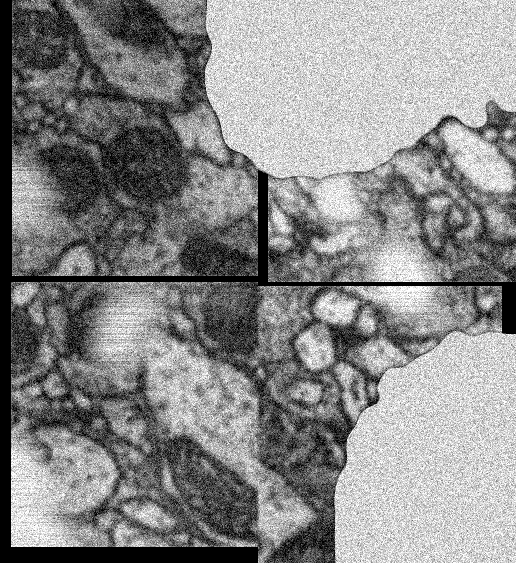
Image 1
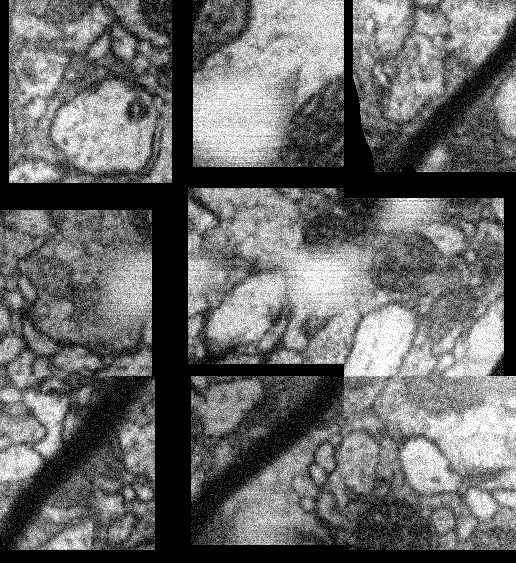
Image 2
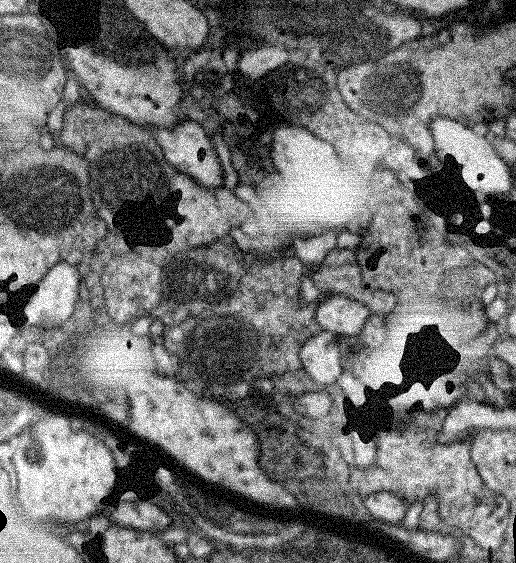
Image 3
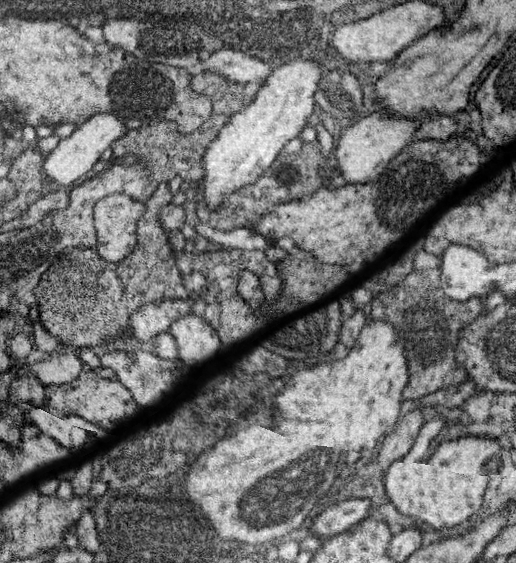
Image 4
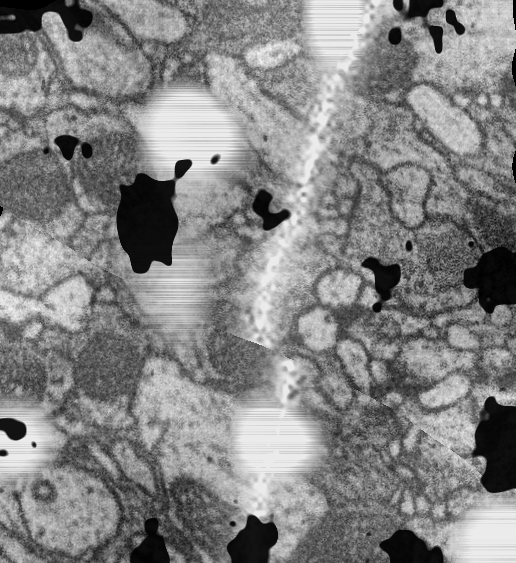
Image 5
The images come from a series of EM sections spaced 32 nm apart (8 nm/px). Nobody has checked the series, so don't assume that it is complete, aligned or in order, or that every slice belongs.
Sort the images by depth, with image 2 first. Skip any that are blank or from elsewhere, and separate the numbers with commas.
2, 3, 1, 5, 4

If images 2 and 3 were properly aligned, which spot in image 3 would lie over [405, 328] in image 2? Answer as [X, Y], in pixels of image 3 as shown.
[289, 160]

